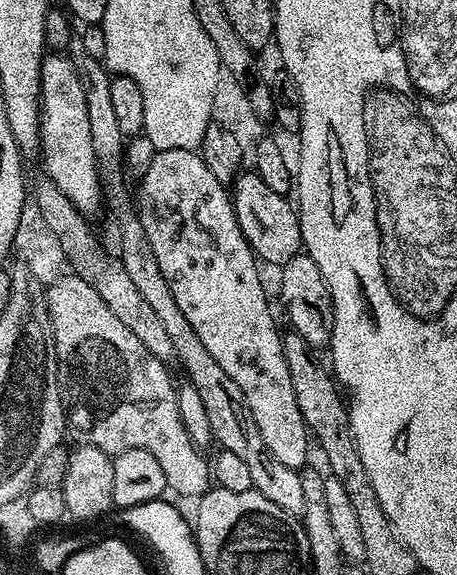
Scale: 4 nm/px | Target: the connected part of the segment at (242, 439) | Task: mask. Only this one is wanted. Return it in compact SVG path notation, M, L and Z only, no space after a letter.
M83 56L77 62L80 75L80 87L84 87L84 100L88 103L88 123L92 130L92 151L98 160L98 176L101 177L105 196L108 198L108 209L114 212L114 225L118 228L117 256L122 262L124 271L132 278L132 283L140 291L141 297L156 311L162 325L168 330L168 336L172 338L172 347L178 363L182 363L186 371L189 384L200 391L200 400L204 402L204 411L208 411L208 427L211 438L221 448L233 451L248 466L252 475L254 490L264 499L272 499L276 507L284 507L284 511L295 515L301 515L304 511L304 487L302 486L301 472L292 467L284 467L272 451L264 443L260 436L260 427L250 414L248 403L232 383L232 378L212 359L208 347L204 347L203 341L196 336L196 330L188 319L184 319L184 311L180 311L176 299L172 296L172 289L168 287L168 281L160 272L160 263L156 263L156 255L152 255L152 247L148 243L148 237L144 235L144 227L138 221L138 211L135 202L126 194L122 186L122 173L120 163L124 157L124 138L120 133L119 124L115 118L115 109L112 108L111 92L109 90L111 74L103 62Z

